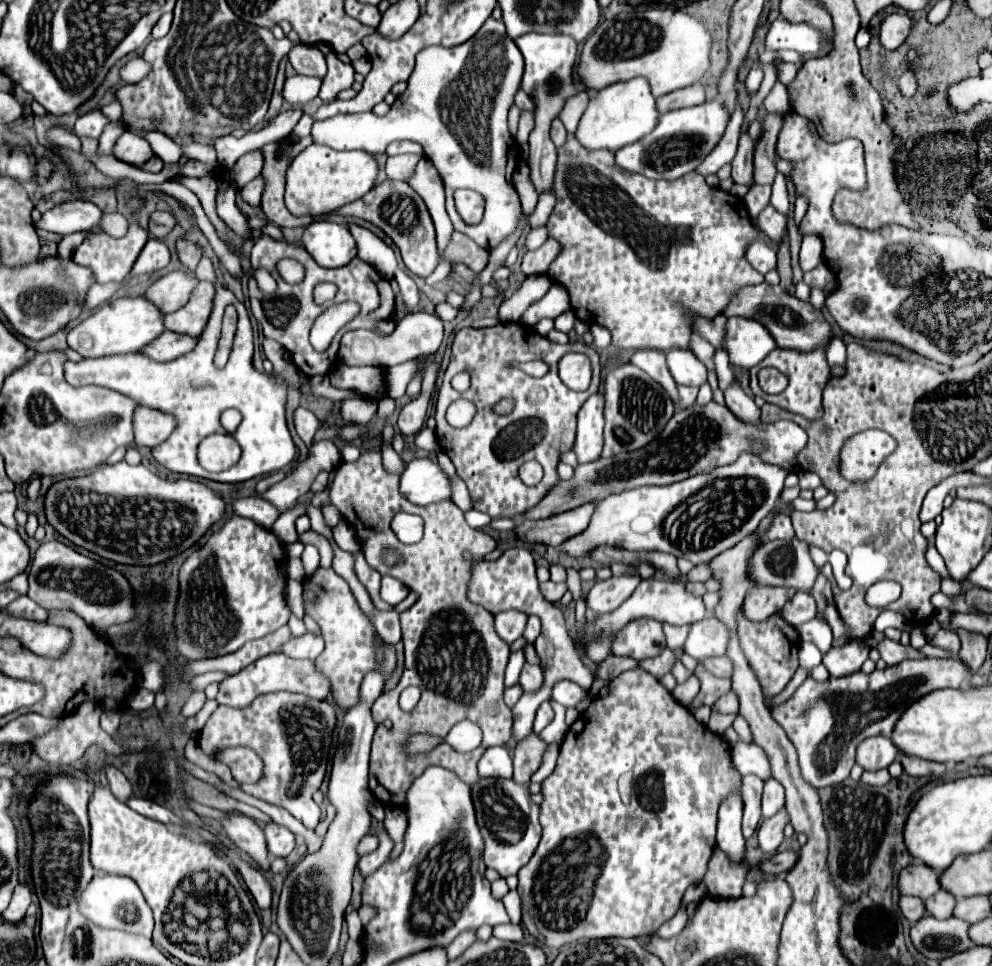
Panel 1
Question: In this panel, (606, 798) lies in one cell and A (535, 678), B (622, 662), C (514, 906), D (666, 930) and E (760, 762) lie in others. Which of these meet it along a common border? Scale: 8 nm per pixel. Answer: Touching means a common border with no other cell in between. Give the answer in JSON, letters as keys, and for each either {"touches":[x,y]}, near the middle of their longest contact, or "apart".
{"A":"apart","B":{"touches":[624,671]},"C":{"touches":[520,904]},"D":{"touches":[668,920]},"E":{"touches":[734,763]}}

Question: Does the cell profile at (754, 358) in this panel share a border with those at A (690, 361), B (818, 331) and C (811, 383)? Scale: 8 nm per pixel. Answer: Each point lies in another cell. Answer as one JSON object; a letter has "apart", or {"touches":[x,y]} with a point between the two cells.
{"A":"apart","B":{"touches":[760,322]},"C":{"touches":[762,359]}}

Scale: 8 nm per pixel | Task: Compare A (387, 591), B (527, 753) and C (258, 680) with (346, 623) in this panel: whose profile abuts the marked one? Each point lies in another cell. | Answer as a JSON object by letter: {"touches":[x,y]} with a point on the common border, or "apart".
{"A":"apart","B":"apart","C":{"touches":[323,675]}}

